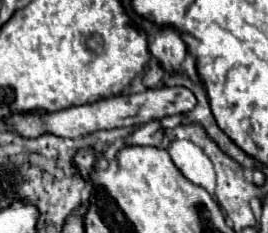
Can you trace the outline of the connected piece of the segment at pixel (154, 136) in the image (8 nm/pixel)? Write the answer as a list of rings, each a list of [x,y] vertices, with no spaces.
[[[154,119],[154,121],[148,121],[142,127],[138,127],[128,137],[126,143],[128,145],[154,145],[154,147],[158,147],[162,143],[162,139],[164,139],[164,129],[162,129],[160,121]]]

